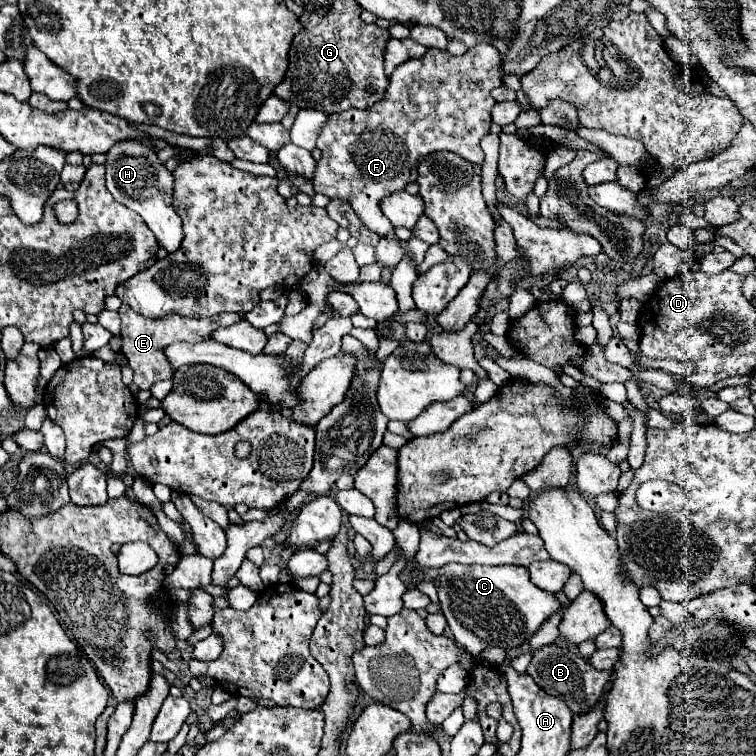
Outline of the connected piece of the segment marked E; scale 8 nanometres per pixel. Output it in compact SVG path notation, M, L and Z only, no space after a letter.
M120 306L118 313L122 318L122 354L126 356L130 368L134 370L134 384L138 388L150 388L152 384L156 384L158 380L166 380L174 376L172 364L168 362L166 354L164 354L164 346L172 344L172 342L204 342L204 340L212 340L212 332L222 328L222 326L230 326L234 322L240 322L242 316L240 314L218 314L216 318L182 318L182 316L166 316L160 320L148 320L144 316L140 316L138 312L130 310L130 306Z

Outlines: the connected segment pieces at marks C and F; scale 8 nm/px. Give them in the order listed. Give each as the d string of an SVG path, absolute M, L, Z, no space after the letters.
M398 518L394 536L400 550L398 560L404 560L406 568L412 566L412 574L416 574L418 582L434 582L434 586L438 588L442 612L448 620L454 640L472 656L478 656L484 648L490 646L498 646L508 652L520 648L554 612L560 610L556 594L548 594L546 590L534 586L524 566L448 564L436 570L420 570L416 568L416 546L420 540L418 526L414 522L404 522L402 518Z
M478 44L470 48L464 56L452 56L450 52L440 52L440 50L430 48L422 58L408 60L392 72L390 84L380 102L376 102L374 106L366 110L352 108L340 114L332 114L328 116L326 124L318 132L316 148L322 150L322 158L318 160L318 168L314 176L314 190L328 198L340 198L340 200L350 202L354 214L362 220L362 224L370 232L376 232L382 238L392 238L394 242L400 242L400 248L404 250L404 258L392 270L392 280L390 280L390 286L394 288L398 296L398 304L400 304L398 312L408 312L416 308L412 300L412 284L418 278L418 270L412 264L408 242L396 236L394 226L380 212L380 200L396 190L404 190L404 186L410 184L412 178L416 180L420 160L432 152L448 150L448 152L462 156L464 160L472 164L484 162L480 138L488 134L490 130L490 110L496 104L494 98L490 96L490 90L500 86L502 76L504 74L502 74L500 52L492 44Z

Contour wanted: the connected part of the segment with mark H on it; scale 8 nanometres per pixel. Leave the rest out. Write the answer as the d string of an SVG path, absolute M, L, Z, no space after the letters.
M118 142L108 150L106 160L106 188L112 192L112 196L128 206L130 210L138 212L148 228L154 232L158 244L170 254L180 248L182 242L182 222L176 210L172 208L172 172L164 168L164 164L158 162L156 152L138 144L138 142Z

